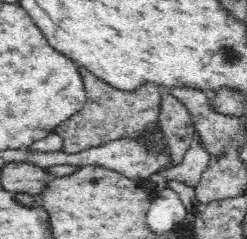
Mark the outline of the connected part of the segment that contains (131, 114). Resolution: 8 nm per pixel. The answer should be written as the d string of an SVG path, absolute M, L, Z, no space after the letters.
M79 66L78 71L86 86L86 103L78 113L71 115L70 119L56 129L55 133L58 133L64 141L62 151L80 153L126 135L138 137L140 133L146 133L156 127L156 123L159 122L161 95L164 92L158 84L144 82L130 91L119 90L92 74L84 66Z

